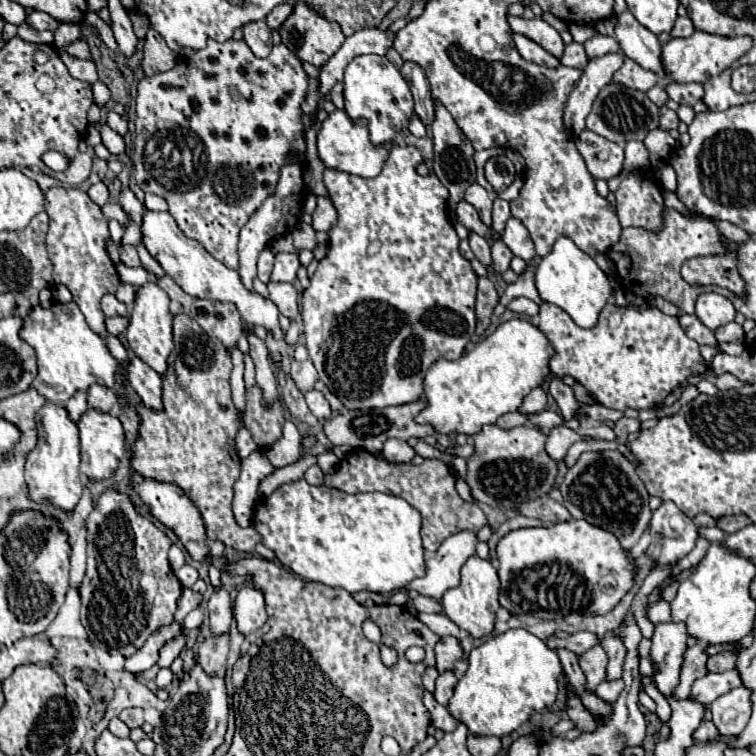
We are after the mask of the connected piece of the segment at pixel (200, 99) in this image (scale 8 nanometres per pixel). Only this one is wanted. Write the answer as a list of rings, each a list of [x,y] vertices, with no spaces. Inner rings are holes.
[[[211,40],[207,42],[207,46],[203,50],[195,50],[193,56],[177,62],[169,72],[163,74],[155,74],[155,76],[145,76],[139,82],[137,88],[137,118],[135,118],[135,146],[133,146],[133,154],[131,160],[135,164],[135,180],[139,184],[139,188],[143,192],[151,192],[157,194],[161,198],[167,200],[169,204],[169,214],[175,218],[177,226],[189,236],[195,238],[197,242],[203,244],[203,248],[217,260],[221,260],[227,268],[239,268],[239,256],[237,256],[237,242],[239,242],[239,232],[241,228],[247,224],[247,220],[251,218],[251,214],[275,192],[275,186],[279,182],[279,174],[281,168],[297,162],[299,158],[305,156],[307,148],[305,148],[305,138],[303,138],[303,112],[301,112],[301,104],[307,96],[307,86],[309,86],[309,76],[303,70],[303,62],[291,54],[291,50],[287,50],[287,46],[279,44],[273,46],[271,54],[267,58],[257,58],[249,46],[243,40],[227,40],[227,42],[217,42]],[[231,86],[237,88],[239,96],[231,96]]]

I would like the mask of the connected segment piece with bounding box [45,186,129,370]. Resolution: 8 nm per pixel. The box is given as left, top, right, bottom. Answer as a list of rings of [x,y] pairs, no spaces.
[[[53,186],[45,192],[47,198],[47,214],[49,214],[49,232],[47,232],[47,252],[53,262],[53,278],[57,284],[67,286],[73,294],[73,302],[83,312],[91,330],[95,330],[111,350],[117,364],[127,370],[129,352],[121,344],[117,336],[111,336],[105,328],[105,314],[99,308],[99,302],[105,294],[115,292],[121,284],[115,264],[107,254],[109,228],[107,218],[103,218],[101,208],[89,198],[87,192],[81,189],[66,189]]]

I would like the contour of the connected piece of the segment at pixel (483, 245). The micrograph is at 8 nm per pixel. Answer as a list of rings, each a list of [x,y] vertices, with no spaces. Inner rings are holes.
[[[469,232],[469,246],[471,246],[475,258],[483,266],[491,266],[491,246],[489,246],[489,242],[483,236],[479,236],[475,232]]]

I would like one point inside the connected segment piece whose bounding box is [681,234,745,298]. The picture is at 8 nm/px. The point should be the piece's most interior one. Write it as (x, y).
(722, 271)

